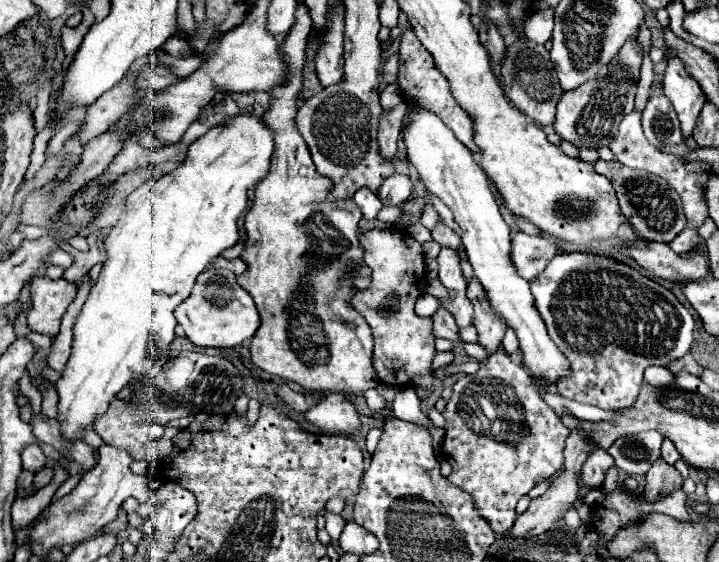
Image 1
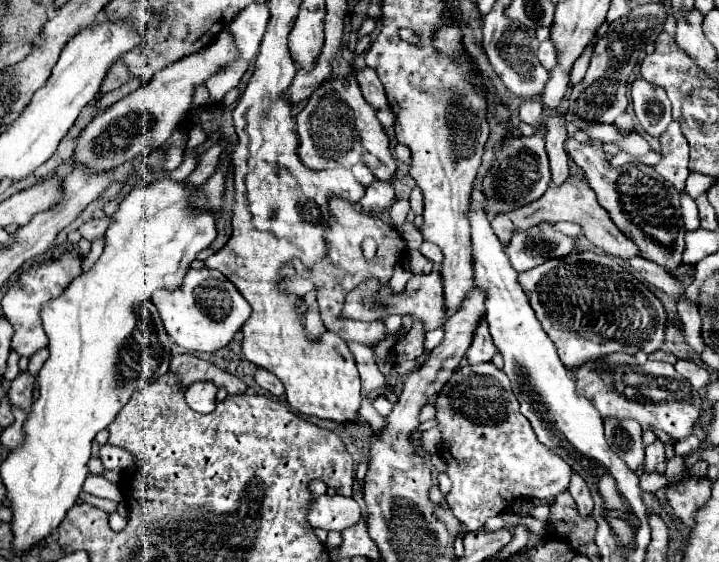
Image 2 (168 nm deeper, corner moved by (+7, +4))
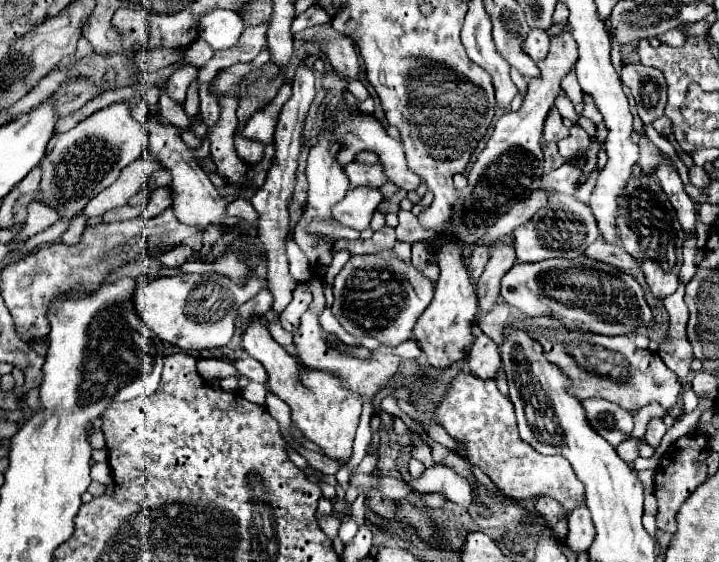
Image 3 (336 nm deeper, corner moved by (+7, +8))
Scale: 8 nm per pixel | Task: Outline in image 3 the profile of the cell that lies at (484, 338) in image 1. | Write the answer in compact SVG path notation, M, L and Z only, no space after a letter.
M481 333L471 345L467 365L473 375L479 375L483 379L495 379L497 371L501 369L499 347L487 335Z

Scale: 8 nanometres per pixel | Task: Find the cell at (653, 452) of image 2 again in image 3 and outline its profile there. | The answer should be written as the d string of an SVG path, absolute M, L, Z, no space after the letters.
M651 419L649 425L647 425L647 433L645 433L645 441L651 445L651 447L657 447L661 437L665 435L667 427L663 423L663 419Z

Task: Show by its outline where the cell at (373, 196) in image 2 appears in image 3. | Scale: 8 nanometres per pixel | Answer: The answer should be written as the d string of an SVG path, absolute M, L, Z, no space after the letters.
M355 187L353 191L347 191L345 199L333 207L333 219L355 231L365 231L381 199L383 195L379 189Z

